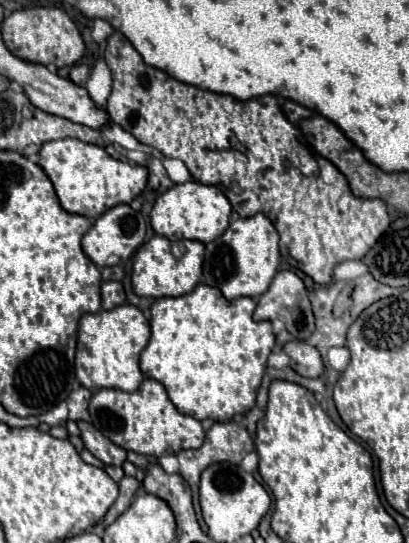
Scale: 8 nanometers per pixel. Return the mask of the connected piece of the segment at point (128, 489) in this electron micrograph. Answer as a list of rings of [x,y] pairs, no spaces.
[[[124,477],[124,479],[120,481],[120,495],[118,495],[116,503],[110,507],[110,511],[106,513],[106,517],[102,519],[104,525],[110,525],[118,515],[122,515],[122,513],[128,509],[128,505],[130,505],[132,499],[134,499],[134,493],[136,493],[138,485],[140,485],[140,483],[138,483],[134,477]]]

